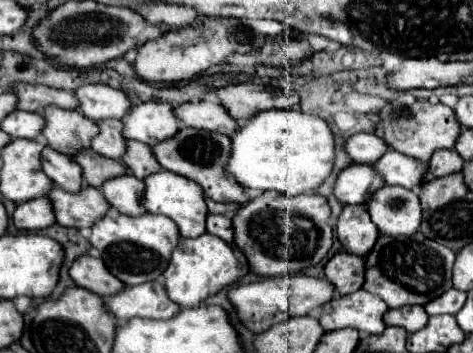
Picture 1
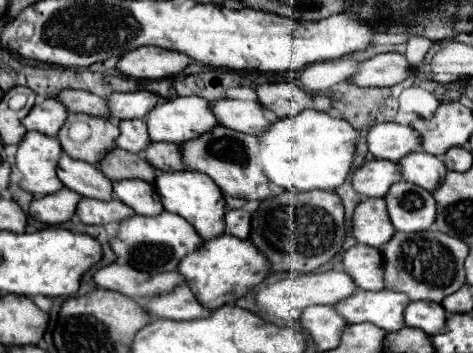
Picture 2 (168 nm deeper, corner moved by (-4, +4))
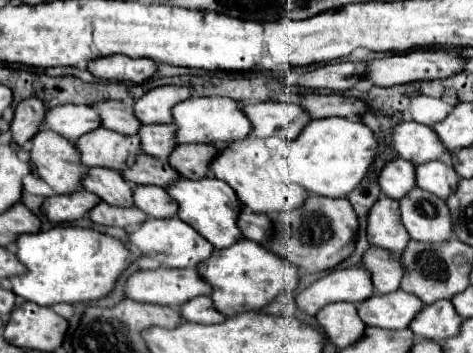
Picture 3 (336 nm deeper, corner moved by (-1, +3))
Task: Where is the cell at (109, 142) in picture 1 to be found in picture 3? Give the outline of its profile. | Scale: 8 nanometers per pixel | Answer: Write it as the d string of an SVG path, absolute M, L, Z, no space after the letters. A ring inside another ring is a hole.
M142 125L138 129L142 153L166 162L174 149L174 125Z

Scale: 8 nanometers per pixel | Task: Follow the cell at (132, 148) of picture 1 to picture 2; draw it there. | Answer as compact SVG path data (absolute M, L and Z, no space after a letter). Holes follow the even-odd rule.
M153 142L145 150L145 158L161 172L181 172L185 164L181 164L181 144Z

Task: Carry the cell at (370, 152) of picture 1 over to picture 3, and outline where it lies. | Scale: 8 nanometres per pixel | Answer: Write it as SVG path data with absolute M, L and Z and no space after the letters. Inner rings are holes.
M414 121L392 127L390 147L400 159L406 159L414 165L440 159L446 153L442 149L442 141L438 141L438 135L430 127Z

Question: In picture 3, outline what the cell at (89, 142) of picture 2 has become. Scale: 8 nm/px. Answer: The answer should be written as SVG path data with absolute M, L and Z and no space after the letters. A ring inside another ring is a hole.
M98 127L80 139L74 141L82 165L86 167L108 167L108 169L126 169L130 161L140 153L136 135L122 135Z

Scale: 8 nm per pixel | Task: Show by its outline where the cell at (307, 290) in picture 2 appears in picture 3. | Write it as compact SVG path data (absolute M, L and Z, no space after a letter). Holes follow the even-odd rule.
M348 267L348 269L334 269L322 279L314 281L304 291L292 295L296 307L306 315L316 315L328 303L350 301L360 303L374 293L370 285L370 275L364 273L362 267Z

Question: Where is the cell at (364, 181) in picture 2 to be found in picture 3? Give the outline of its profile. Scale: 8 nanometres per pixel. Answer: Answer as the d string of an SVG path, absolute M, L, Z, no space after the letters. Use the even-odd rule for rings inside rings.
M402 159L388 161L378 175L378 187L390 199L406 195L414 187L414 165Z

